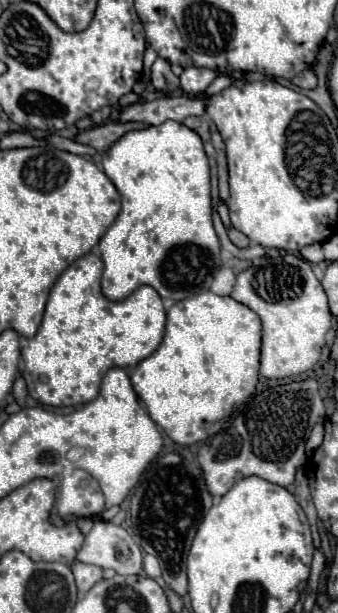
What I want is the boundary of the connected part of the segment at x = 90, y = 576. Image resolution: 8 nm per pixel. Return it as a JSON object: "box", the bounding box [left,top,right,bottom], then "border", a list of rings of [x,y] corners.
{"box":[71,562,103,592],"border":[[[75,562],[71,566],[73,574],[75,574],[75,582],[77,582],[77,588],[79,592],[87,592],[91,590],[101,578],[103,578],[103,570],[99,566],[93,566],[93,564],[83,564],[83,562]]]}

